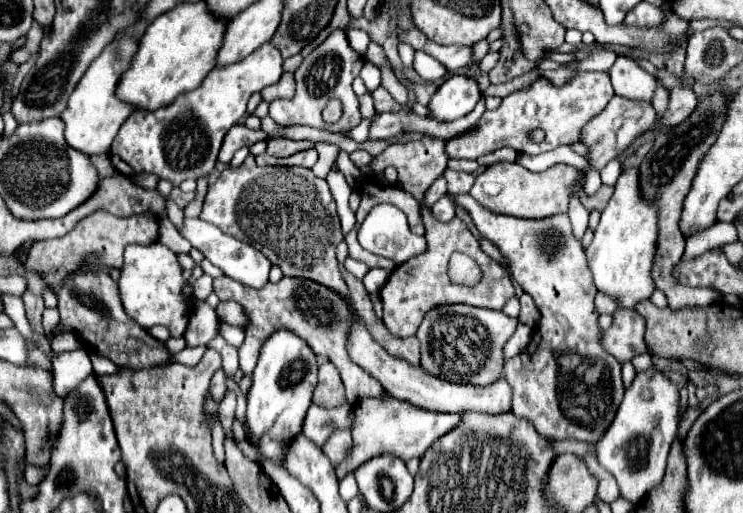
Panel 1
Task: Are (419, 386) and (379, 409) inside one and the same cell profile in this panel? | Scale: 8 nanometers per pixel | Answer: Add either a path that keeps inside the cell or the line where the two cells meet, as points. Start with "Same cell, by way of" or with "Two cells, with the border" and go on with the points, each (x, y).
Two cells, with the border (387, 393), (391, 397), (413, 404), (418, 408), (424, 408), (424, 410), (431, 410), (432, 412), (461, 414)

